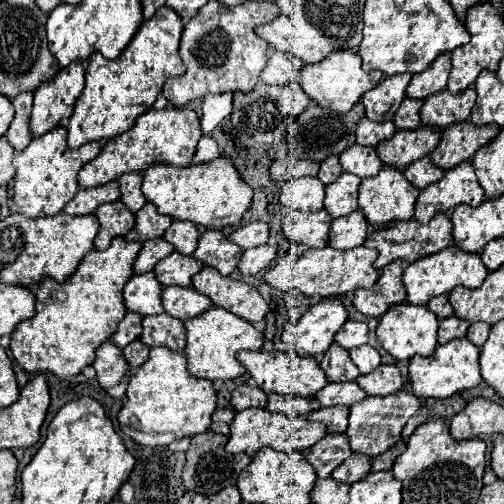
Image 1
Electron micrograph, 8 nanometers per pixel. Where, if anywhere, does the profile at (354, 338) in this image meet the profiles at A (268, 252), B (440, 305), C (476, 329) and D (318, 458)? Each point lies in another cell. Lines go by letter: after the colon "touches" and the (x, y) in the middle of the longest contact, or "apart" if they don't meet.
A: apart
B: apart
C: apart
D: apart

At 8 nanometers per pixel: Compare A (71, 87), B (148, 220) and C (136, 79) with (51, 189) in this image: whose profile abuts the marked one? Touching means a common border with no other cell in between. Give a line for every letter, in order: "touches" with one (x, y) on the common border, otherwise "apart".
A: touches (49, 131)
B: apart
C: touches (78, 146)

